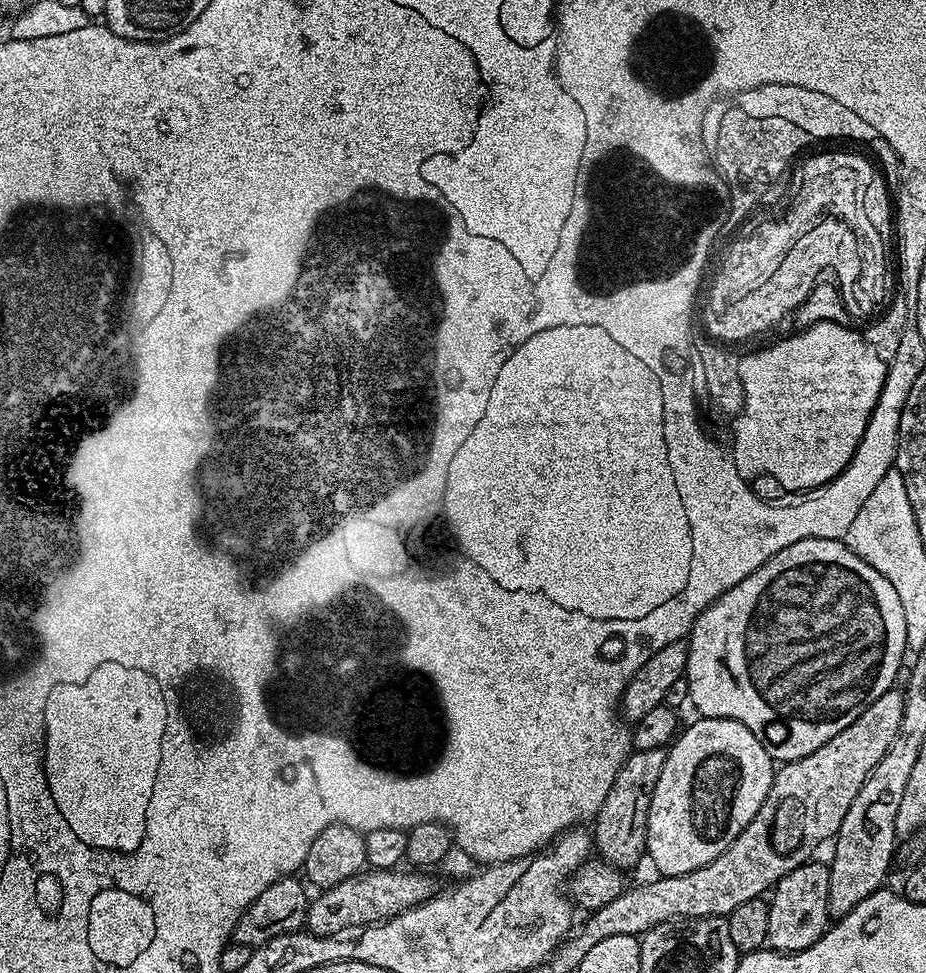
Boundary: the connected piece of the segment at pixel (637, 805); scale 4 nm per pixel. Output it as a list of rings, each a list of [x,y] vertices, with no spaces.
[[[665,749],[633,751],[618,778],[614,778],[614,786],[610,794],[606,794],[606,802],[594,817],[594,848],[599,859],[613,864],[621,870],[629,870],[641,859],[645,859],[648,850],[648,819],[650,818],[650,798],[654,798],[654,786],[658,786],[658,777],[662,775],[662,766],[668,757]]]

